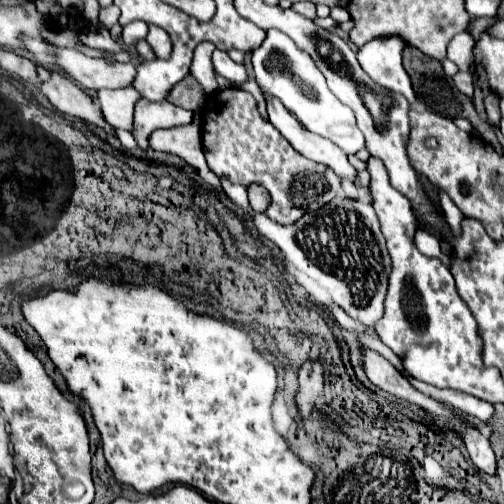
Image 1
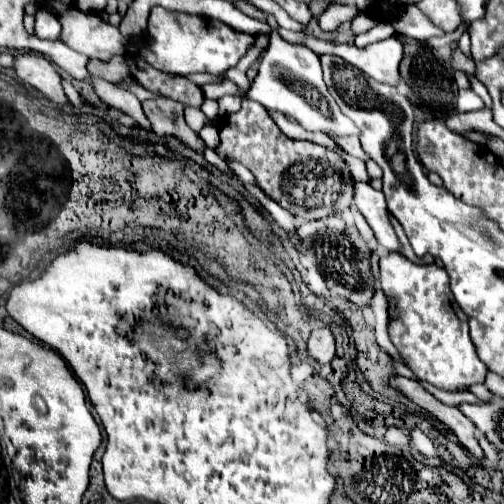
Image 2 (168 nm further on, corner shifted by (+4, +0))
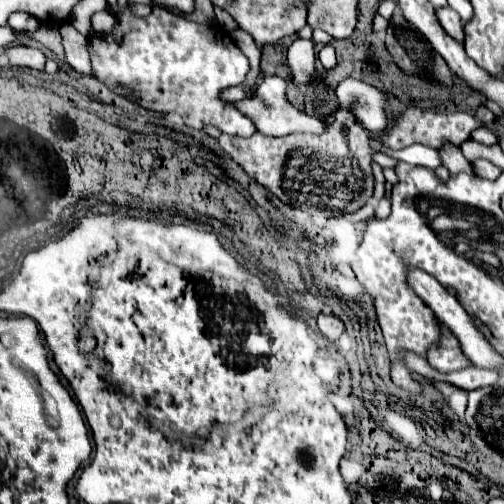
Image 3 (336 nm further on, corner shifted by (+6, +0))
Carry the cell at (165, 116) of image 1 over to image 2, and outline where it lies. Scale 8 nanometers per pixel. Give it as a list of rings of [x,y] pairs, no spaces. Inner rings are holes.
[[[186,106],[184,108],[184,118],[186,118],[186,124],[198,134],[206,124],[212,124],[212,126],[220,126],[220,120],[210,120],[208,116],[204,116],[204,112],[200,112],[198,108],[190,108]]]

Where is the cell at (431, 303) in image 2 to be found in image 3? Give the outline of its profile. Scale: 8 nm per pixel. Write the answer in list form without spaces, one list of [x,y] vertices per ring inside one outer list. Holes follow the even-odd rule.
[[[442,328],[442,340],[438,340],[438,344],[434,344],[430,352],[426,352],[426,360],[440,374],[450,374],[454,370],[472,366],[470,360],[462,356],[462,348],[458,348],[458,340],[454,340],[454,336],[446,332],[446,328]]]

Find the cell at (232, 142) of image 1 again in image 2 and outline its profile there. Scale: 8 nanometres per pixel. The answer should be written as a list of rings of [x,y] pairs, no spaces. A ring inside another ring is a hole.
[[[242,100],[238,112],[222,118],[220,140],[220,152],[242,162],[256,176],[264,192],[296,216],[320,220],[342,212],[354,198],[354,178],[342,154],[314,142],[288,138],[258,102]]]

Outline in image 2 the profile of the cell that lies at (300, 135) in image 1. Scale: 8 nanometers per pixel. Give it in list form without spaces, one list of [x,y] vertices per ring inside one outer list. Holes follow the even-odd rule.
[[[356,182],[356,196],[354,204],[370,224],[370,228],[376,234],[378,244],[388,250],[388,252],[402,252],[402,244],[388,220],[388,210],[386,210],[386,200],[384,194],[374,190],[370,184]]]

